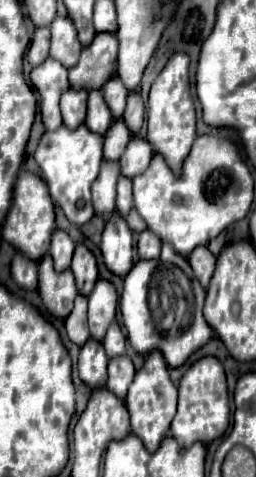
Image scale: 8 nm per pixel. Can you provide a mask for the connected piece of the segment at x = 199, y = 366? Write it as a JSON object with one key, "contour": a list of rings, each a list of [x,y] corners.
{"contour":[[[213,356],[197,360],[179,382],[179,408],[171,422],[171,436],[183,448],[193,446],[195,442],[213,442],[229,428],[229,414],[229,394],[221,362]]]}

